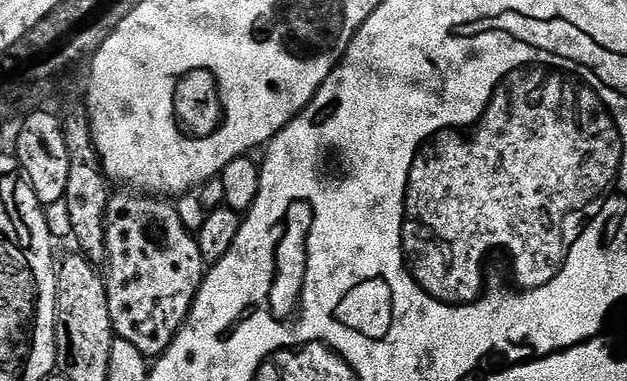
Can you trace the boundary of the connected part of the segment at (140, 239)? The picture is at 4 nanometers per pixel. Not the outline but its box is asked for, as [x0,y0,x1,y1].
[104,189,206,357]

